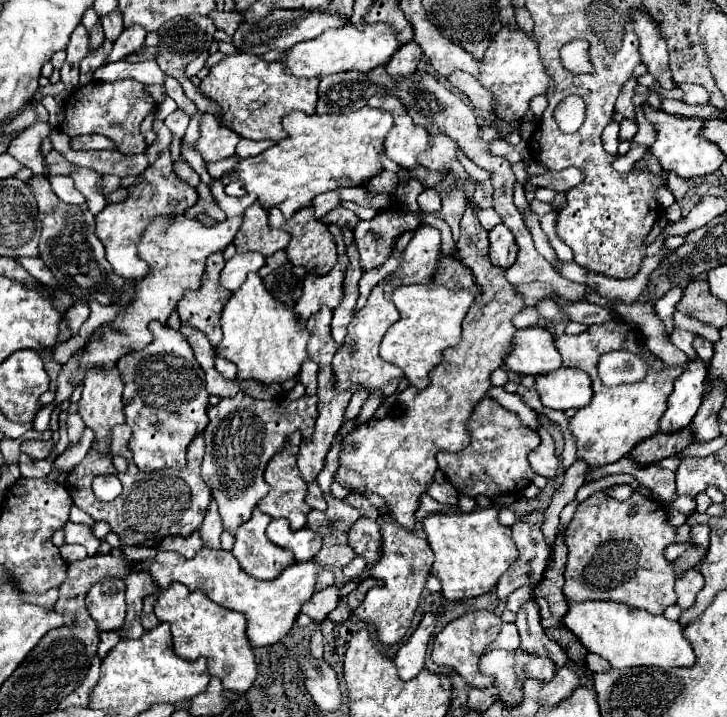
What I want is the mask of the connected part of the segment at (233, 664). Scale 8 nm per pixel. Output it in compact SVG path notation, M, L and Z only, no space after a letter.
M172 583L168 591L158 595L154 613L160 621L170 623L172 631L172 649L178 657L186 661L196 661L198 657L208 659L208 673L218 677L224 687L224 695L232 697L234 693L244 695L256 679L256 663L252 647L246 639L246 619L242 613L228 611L204 597L204 593L190 593L184 585Z

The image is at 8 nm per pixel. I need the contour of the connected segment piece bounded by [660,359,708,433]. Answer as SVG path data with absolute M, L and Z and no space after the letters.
M702 359L688 361L682 375L674 381L674 391L668 397L668 409L662 415L660 431L682 429L692 421L696 409L704 397L704 383L708 377L708 365Z

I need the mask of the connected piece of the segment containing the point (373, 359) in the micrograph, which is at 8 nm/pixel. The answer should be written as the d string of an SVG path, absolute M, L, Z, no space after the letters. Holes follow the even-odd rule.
M382 281L380 285L376 285L372 289L372 293L368 297L368 305L354 315L354 319L352 319L352 323L348 327L348 345L340 347L336 351L336 355L334 355L332 373L334 373L334 383L336 383L338 391L356 393L360 387L364 387L370 393L380 391L382 397L388 397L388 395L396 393L396 387L398 387L398 383L400 383L400 379L404 375L400 373L400 369L396 369L392 363L386 363L378 355L382 337L396 323L396 319L398 319L398 309L394 309L392 301L384 301L384 281ZM352 345L356 347L354 353L350 351Z

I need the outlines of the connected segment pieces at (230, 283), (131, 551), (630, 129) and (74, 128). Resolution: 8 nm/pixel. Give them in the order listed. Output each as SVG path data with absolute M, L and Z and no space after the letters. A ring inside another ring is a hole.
M244 251L244 253L236 253L230 261L226 261L222 273L220 273L220 285L228 291L236 291L246 275L250 271L258 271L262 265L264 265L264 257L260 257L260 253L256 251Z
M122 547L124 557L128 561L144 561L144 559L152 559L158 551L154 547Z
M622 119L620 124L619 140L632 140L638 131L638 126L633 121ZM623 131L623 132L620 132Z
M122 79L122 81L92 81L84 87L80 87L70 101L66 103L64 121L60 129L68 135L104 135L114 141L116 149L124 155L138 155L146 151L144 137L140 135L140 123L146 117L146 113L152 113L156 109L156 101L146 91L144 83L138 83L134 79Z

